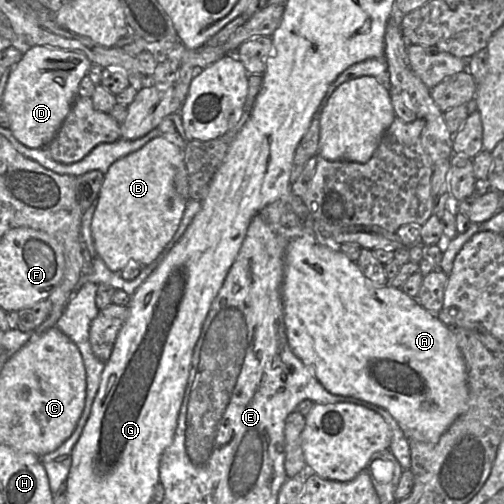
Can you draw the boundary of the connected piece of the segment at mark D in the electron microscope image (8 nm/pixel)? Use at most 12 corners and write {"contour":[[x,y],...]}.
{"contour":[[30,47],[2,98],[14,137],[45,148],[91,65]]}

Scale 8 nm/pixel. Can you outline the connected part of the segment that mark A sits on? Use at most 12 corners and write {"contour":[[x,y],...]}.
{"contour":[[286,247],[293,353],[436,443],[468,407],[455,333],[339,247]]}

